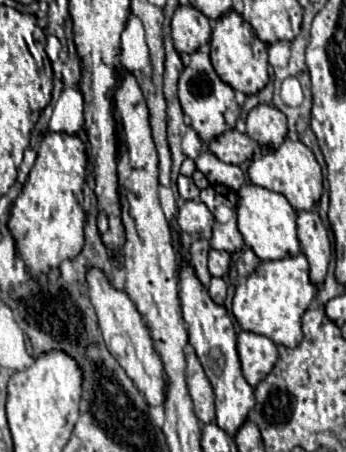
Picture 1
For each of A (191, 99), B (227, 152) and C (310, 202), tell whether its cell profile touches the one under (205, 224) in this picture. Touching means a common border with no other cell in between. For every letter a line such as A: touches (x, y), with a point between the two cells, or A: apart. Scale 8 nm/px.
A: apart
B: apart
C: apart

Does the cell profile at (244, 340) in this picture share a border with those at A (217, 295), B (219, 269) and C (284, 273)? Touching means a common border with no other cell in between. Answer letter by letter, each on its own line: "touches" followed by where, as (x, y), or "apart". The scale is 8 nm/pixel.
A: apart
B: apart
C: touches (261, 335)

